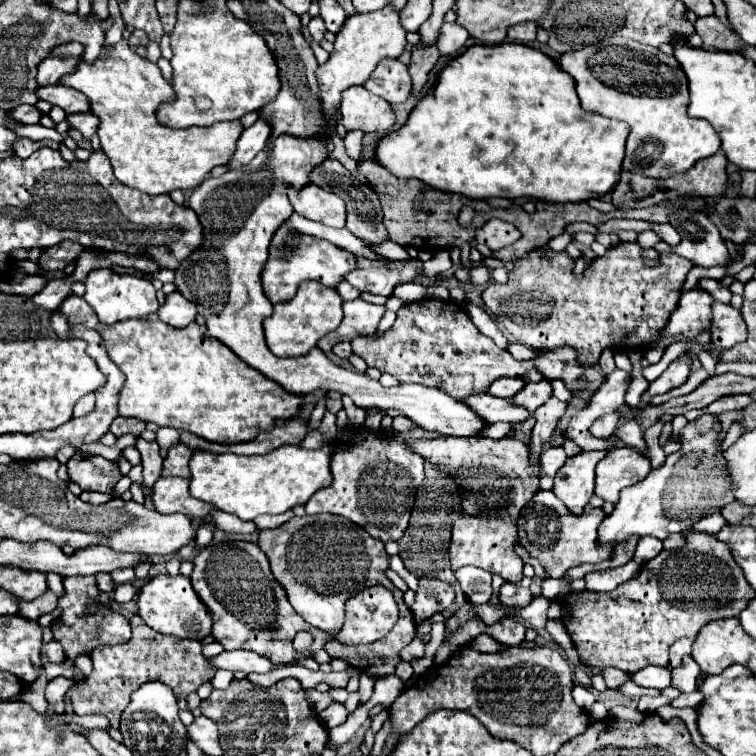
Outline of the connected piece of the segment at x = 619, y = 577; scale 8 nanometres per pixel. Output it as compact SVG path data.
M631 560L631 562L627 562L625 566L619 566L619 568L609 568L609 570L603 570L603 572L587 574L585 582L587 582L587 588L593 590L593 592L609 592L609 590L615 590L619 584L635 578L639 574L639 570L641 570L641 566Z

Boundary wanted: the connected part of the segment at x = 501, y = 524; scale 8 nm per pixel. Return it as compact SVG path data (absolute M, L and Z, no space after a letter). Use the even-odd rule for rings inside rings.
M463 514L453 524L453 536L451 536L451 546L449 546L451 570L455 572L461 566L477 566L493 574L499 574L505 582L519 584L523 578L523 560L513 550L515 540L517 540L517 528L513 522Z

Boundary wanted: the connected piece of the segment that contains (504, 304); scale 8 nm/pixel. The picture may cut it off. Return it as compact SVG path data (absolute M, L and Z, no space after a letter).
M621 242L609 248L605 256L595 258L593 264L589 264L585 274L579 278L573 274L573 258L569 258L565 250L545 256L543 248L533 248L519 260L515 260L515 268L509 272L509 280L505 284L487 286L487 290L483 292L483 302L495 316L499 326L509 334L511 342L521 342L535 350L569 346L577 352L581 364L593 366L605 348L629 352L657 342L661 330L665 330L669 322L671 312L679 304L681 286L689 270L691 262L671 252L661 254L661 264L657 268L647 268L641 258L641 246L637 242Z

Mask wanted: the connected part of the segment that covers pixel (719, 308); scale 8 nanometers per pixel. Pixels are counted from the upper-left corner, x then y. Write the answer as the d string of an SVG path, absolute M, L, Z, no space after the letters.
M713 302L711 342L719 350L729 350L747 338L747 324L739 310L729 304Z

